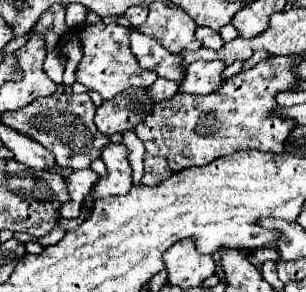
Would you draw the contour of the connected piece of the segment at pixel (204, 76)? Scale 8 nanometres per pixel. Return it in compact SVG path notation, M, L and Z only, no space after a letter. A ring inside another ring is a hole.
M194 61L186 69L186 79L180 83L182 93L192 93L192 95L208 95L220 89L222 85L222 71L226 63L222 61Z

